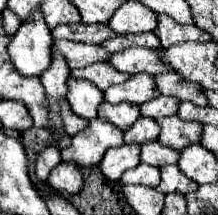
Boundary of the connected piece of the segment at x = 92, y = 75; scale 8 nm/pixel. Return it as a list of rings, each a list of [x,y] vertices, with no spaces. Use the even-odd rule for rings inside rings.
[[[93,63],[85,69],[73,69],[71,71],[73,79],[85,79],[91,81],[93,85],[97,85],[101,91],[107,91],[113,83],[123,83],[129,75],[125,73],[117,73],[117,69],[113,69],[109,63]]]

